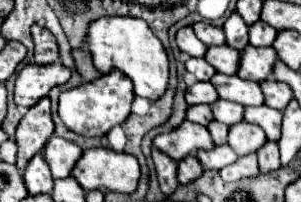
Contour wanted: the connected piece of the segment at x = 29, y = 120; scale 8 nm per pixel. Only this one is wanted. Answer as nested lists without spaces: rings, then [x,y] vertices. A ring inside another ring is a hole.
[[[41,98],[33,108],[27,110],[27,114],[21,118],[17,126],[17,168],[25,170],[27,162],[43,150],[47,140],[53,134],[53,120],[51,120],[51,108],[49,98]]]

